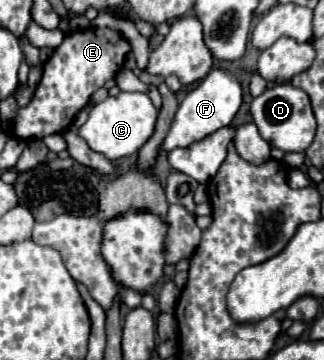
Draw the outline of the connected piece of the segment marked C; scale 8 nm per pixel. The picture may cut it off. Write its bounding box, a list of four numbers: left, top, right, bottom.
[78,93,158,161]

